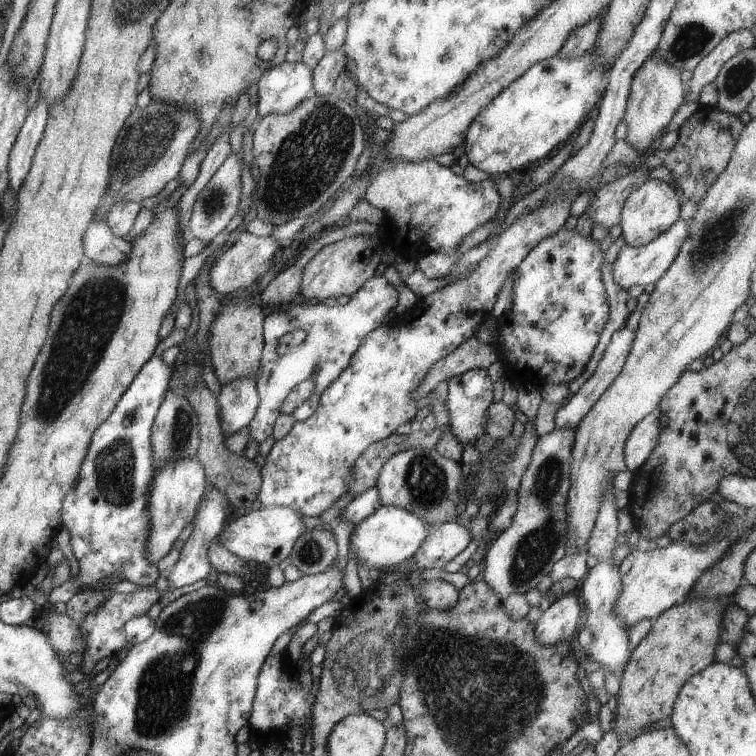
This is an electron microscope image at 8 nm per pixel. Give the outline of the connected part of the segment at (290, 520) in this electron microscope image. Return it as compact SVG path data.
M272 506L272 508L250 510L247 514L234 518L228 522L226 528L224 526L217 539L220 546L224 546L232 554L247 560L250 564L264 564L270 569L272 566L286 564L290 554L294 552L292 546L295 546L295 542L304 531L306 528L302 524L300 511L287 506Z

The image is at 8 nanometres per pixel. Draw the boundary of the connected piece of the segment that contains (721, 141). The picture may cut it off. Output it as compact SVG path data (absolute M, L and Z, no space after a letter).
M703 105L682 124L678 130L678 142L662 158L663 165L674 175L678 190L684 194L686 201L691 200L696 204L703 201L715 179L727 169L744 128L745 125L737 115Z

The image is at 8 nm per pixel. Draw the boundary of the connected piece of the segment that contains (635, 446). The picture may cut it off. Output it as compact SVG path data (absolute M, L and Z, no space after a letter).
M655 410L638 423L627 439L625 458L628 470L631 470L634 474L648 461L652 450L656 449L663 429L659 422L660 416L661 412Z

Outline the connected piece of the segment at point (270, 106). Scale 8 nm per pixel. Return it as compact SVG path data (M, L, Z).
M284 61L268 69L257 81L257 110L260 118L268 114L290 114L312 93L313 70L304 63Z

